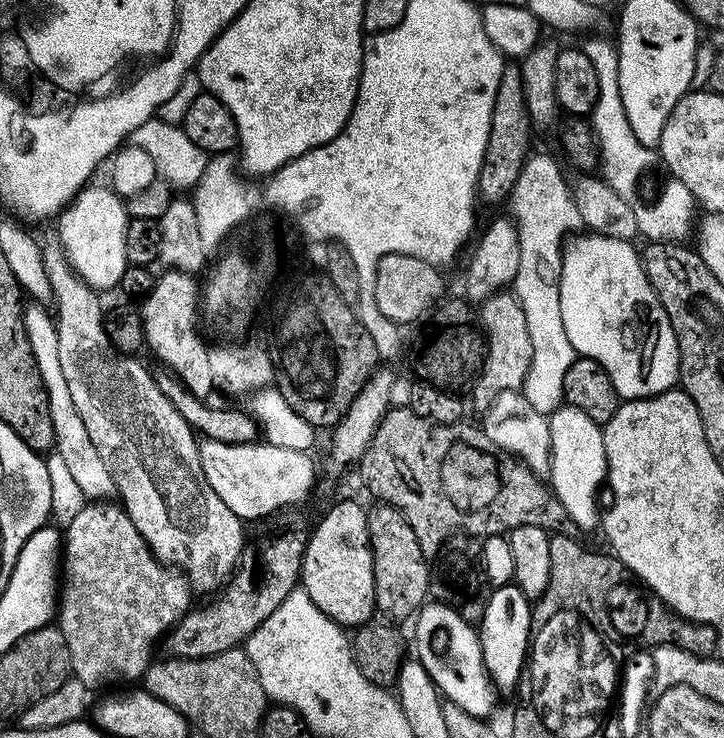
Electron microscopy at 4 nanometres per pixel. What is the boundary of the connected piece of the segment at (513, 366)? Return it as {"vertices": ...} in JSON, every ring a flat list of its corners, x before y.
{"vertices":[[501,290,487,296,478,308,478,319,484,333,486,347,484,366,474,381,476,400,480,406,491,404,499,392,514,392,524,387,524,379,534,358,530,333,527,330,526,316,515,291]]}

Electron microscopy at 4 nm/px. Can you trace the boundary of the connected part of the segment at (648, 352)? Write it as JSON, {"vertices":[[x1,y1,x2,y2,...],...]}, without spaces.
{"vertices":[[595,234,577,235,576,241,569,243,564,250,564,261,562,262,562,274,560,275,561,306,562,306,562,325,566,328,566,338,570,338,572,348,579,355,590,358,594,362,601,364,610,374,610,382,614,382,614,390,624,400,642,400,646,396,657,396,660,392,666,392,669,388,675,388,678,384,680,374,680,355,678,354,678,342,674,330,670,326,670,318,666,318,666,310,658,302,658,294,650,286,650,282,644,273,644,261,641,253,632,249,633,245,626,240,618,238,606,238]]}

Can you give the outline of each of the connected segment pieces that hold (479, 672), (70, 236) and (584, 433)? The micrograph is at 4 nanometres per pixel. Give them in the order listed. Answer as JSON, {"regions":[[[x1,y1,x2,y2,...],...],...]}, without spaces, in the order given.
{"regions":[[[439,602,425,603,415,617,415,624,415,659,425,668,443,699,466,710,466,714,471,716,491,717,497,693,484,665,479,631,466,623,450,605]],[[89,183,60,213,58,243,81,280,97,290,115,289,129,266,126,258,126,230,130,217,122,197,112,191,111,187,104,185,103,188,96,183]],[[561,406,551,413,548,425,552,443,550,487,556,493,558,502,562,502,573,525,592,528,596,524,597,527,602,520,602,508,596,505,596,495,600,492,600,484,602,488,608,475,603,427,586,418,582,410,567,406]]]}

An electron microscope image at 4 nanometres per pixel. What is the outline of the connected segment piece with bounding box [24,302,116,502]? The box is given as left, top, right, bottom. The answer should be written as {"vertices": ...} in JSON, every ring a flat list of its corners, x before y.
{"vertices":[[32,302,24,309,24,325,30,342,30,350,34,354,34,362,38,366,38,374,42,374,42,382,48,391,50,402,50,422,54,422,55,455,65,460,70,469,70,475,82,486,82,494,89,501,104,502,108,495,116,492,114,478,110,478,110,470,106,470,106,462,94,450,94,442,90,442,90,434,86,434,86,426,82,426,82,418,78,409,70,398,70,389,62,374,62,365,58,358,58,334,56,333,56,321,53,313,48,312,43,303]]}

